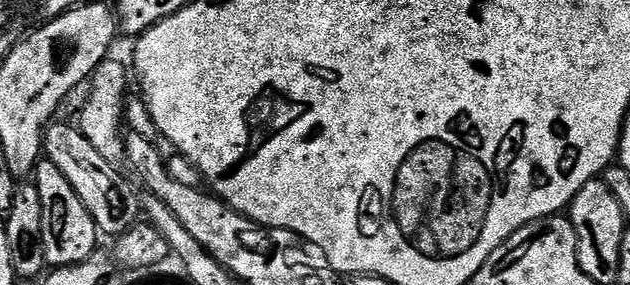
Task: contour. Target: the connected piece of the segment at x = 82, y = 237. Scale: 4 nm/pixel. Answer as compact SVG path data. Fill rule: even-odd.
M42 160L34 169L32 184L36 192L40 192L40 208L44 212L42 231L44 232L44 256L47 267L75 266L94 257L99 249L98 225L92 220L92 216L88 216L88 208L80 204L80 196L72 192L72 184L64 180L64 172L60 172L56 164Z

